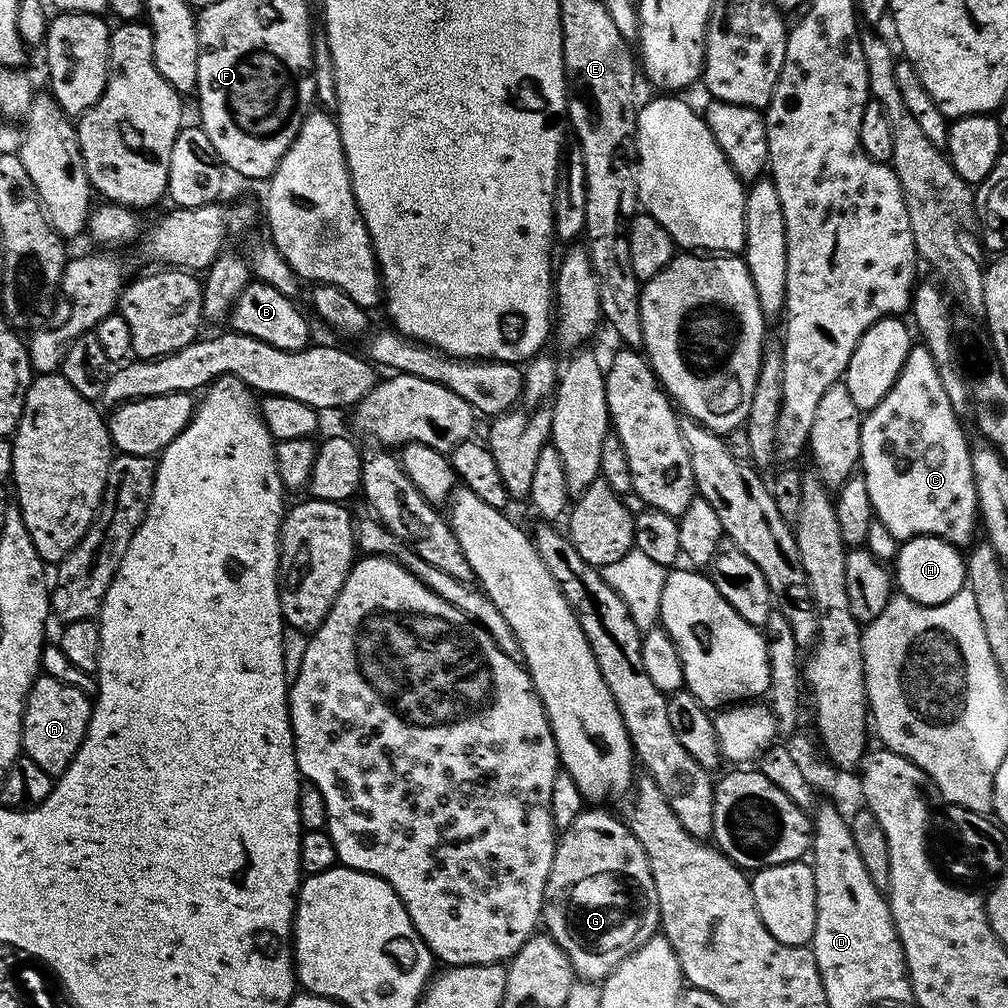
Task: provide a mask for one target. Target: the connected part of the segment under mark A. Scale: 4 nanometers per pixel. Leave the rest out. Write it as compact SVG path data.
M43 674L37 676L28 695L28 701L24 703L23 755L38 762L38 766L42 766L42 770L46 770L46 774L50 774L53 778L59 778L72 765L72 760L76 757L80 743L84 741L88 723L92 717L92 706L93 701L86 694L82 694L82 690L78 690L74 686L66 686L66 682L58 682L58 678L50 678Z

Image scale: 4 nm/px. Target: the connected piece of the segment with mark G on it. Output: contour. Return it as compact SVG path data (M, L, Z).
M591 810L580 812L571 827L563 831L556 845L554 862L548 875L548 881L546 882L544 902L544 911L542 913L543 927L548 927L545 928L547 935L551 936L552 941L567 954L568 960L572 964L573 973L575 973L581 981L603 982L607 980L609 974L612 973L627 956L634 954L647 940L657 935L660 926L658 890L654 890L654 878L650 874L650 862L646 858L646 850L642 850L642 842L638 838L634 838L634 834L628 828L627 823L625 823L621 817L619 820L618 817L611 816L608 812L591 812Z

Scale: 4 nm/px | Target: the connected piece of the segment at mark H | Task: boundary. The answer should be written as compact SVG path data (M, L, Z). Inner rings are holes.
M915 536L903 541L896 555L895 587L899 595L910 598L922 606L938 606L942 602L950 602L954 594L965 591L965 559L965 553L957 545L946 542L942 538Z

